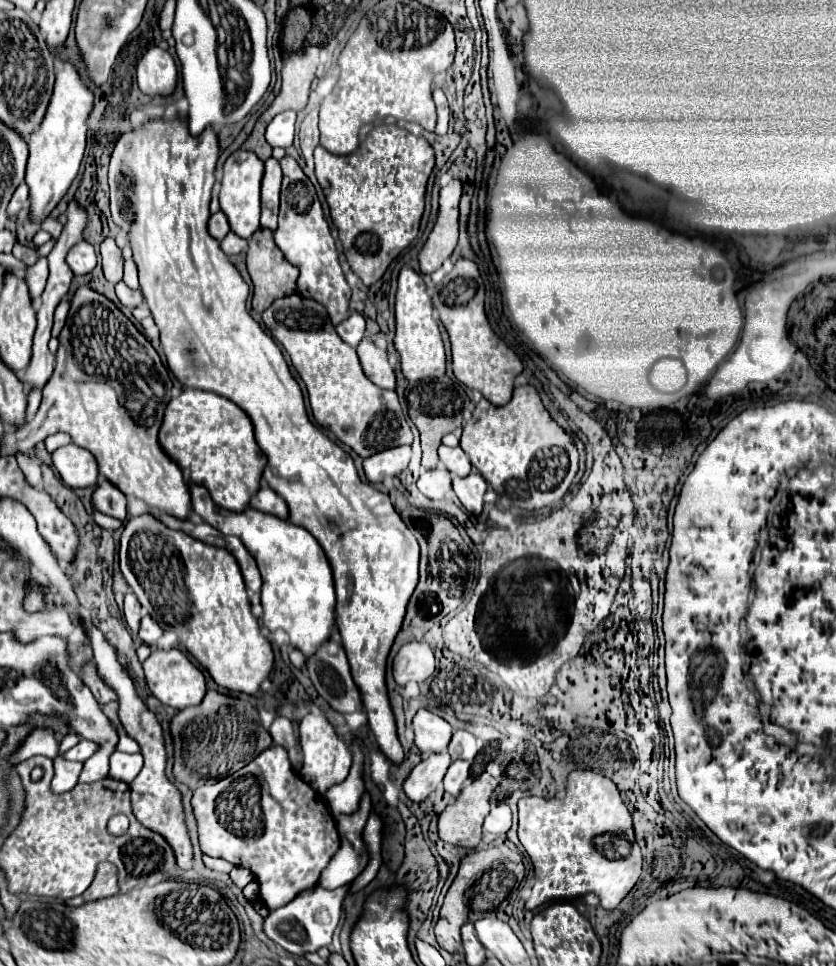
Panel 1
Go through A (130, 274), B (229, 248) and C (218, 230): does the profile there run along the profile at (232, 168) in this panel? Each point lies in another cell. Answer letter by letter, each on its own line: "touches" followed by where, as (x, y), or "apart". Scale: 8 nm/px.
A: apart
B: touches (239, 236)
C: touches (226, 219)

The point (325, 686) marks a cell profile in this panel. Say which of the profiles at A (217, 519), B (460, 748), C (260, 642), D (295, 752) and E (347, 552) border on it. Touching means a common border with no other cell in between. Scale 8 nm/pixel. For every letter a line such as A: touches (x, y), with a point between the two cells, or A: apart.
A: touches (318, 646)
B: apart
C: apart
D: apart
E: touches (351, 675)

